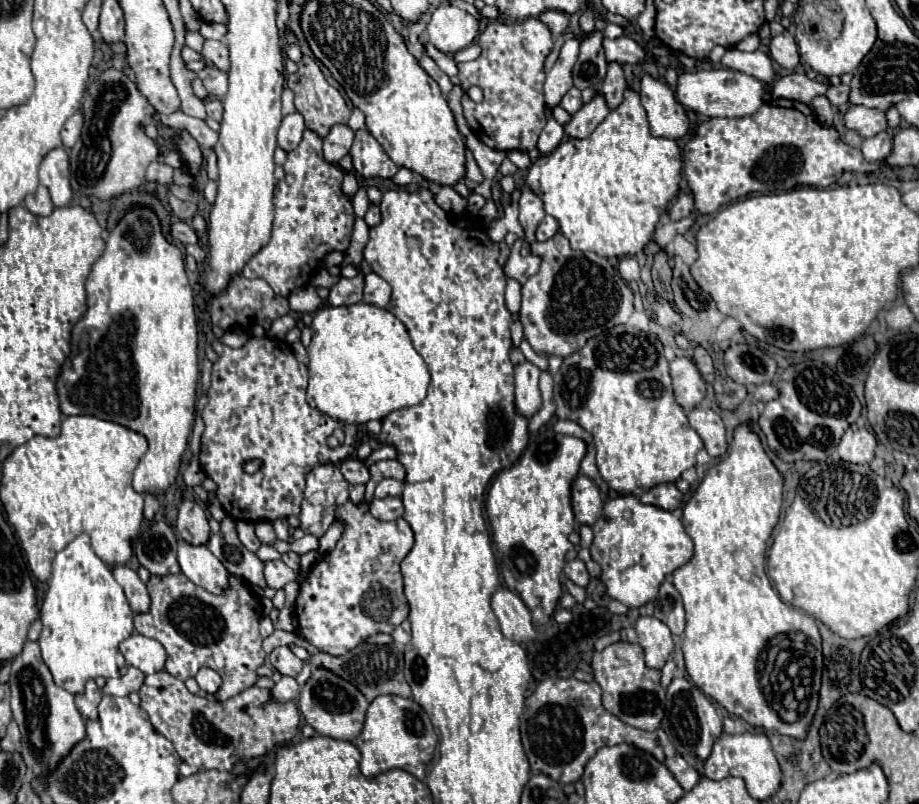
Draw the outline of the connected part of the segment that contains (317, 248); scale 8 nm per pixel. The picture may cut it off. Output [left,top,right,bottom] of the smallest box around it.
[243,130,355,296]

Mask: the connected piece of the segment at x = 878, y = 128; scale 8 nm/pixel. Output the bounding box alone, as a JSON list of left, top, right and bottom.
[845,106,887,138]

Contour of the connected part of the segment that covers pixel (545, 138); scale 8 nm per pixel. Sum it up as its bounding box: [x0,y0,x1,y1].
[537,118,565,154]

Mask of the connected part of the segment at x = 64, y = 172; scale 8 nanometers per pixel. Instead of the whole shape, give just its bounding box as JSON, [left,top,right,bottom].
[39,148,73,208]

